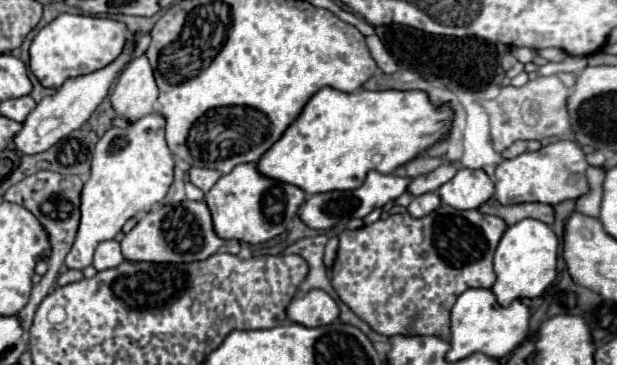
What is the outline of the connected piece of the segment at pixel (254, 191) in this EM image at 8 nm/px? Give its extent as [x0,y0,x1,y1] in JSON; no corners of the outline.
[204,164,306,244]

